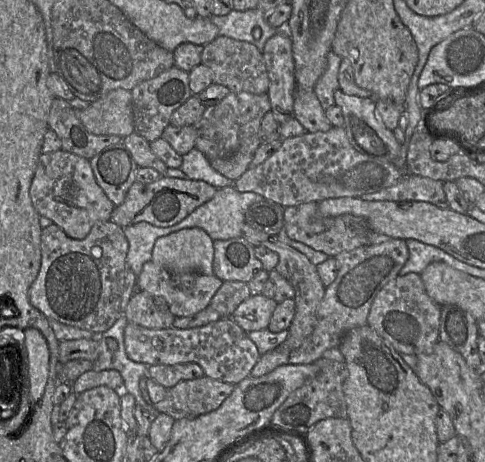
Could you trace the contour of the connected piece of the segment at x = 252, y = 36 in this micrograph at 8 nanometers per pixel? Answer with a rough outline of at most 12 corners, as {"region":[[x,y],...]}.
{"region":[[257,8],[212,15],[219,35],[262,51],[279,31]]}

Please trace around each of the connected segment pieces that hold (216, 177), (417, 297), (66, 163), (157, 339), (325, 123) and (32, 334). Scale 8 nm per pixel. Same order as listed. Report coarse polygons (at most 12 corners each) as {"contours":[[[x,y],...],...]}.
{"contours":[[[196,147],[183,156],[180,169],[189,179],[217,189],[234,184],[213,169]],[[418,273],[376,295],[367,324],[399,354],[439,341],[441,306]],[[39,156],[30,197],[40,216],[85,238],[115,208],[90,161]],[[233,319],[148,329],[128,323],[127,356],[199,364],[236,385],[260,358]],[[296,88],[294,118],[307,132],[333,127],[314,90]],[[24,335],[32,407],[45,393],[50,352],[44,335]]]}

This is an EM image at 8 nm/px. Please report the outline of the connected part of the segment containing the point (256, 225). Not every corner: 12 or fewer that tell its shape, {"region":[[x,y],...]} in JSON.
{"region":[[262,201],[252,204],[244,221],[277,236],[284,228],[285,207]]}

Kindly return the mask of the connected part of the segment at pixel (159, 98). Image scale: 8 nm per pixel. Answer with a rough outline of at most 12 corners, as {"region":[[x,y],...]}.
{"region":[[176,66],[131,90],[134,132],[162,137],[193,95]]}

